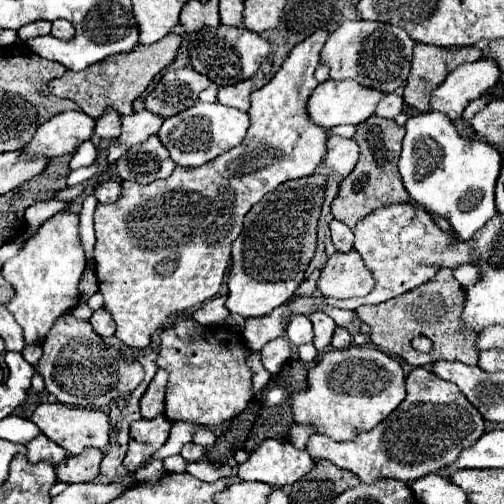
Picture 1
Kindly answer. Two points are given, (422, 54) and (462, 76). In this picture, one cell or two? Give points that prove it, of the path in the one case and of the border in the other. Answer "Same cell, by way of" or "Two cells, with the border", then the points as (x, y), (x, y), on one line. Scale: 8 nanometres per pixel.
Two cells, with the border (430, 110), (429, 101), (431, 95), (445, 81), (447, 75), (459, 67), (459, 65), (478, 61), (483, 57)

